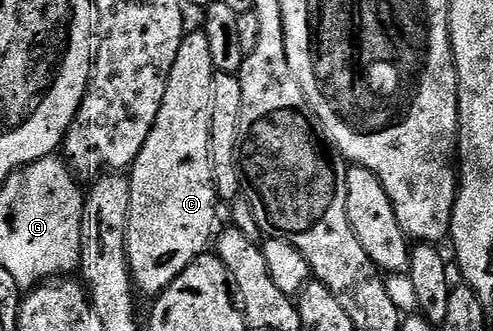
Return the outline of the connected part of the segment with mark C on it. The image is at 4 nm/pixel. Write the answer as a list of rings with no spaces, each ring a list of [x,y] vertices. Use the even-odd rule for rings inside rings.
[[[196,29],[196,31],[189,30],[185,34],[182,45],[178,49],[178,57],[174,57],[174,65],[170,69],[170,77],[168,78],[168,84],[166,85],[166,97],[162,97],[162,109],[158,109],[158,117],[154,121],[154,125],[150,129],[150,137],[146,137],[146,145],[142,145],[142,153],[138,153],[138,157],[133,161],[130,174],[128,175],[128,184],[130,185],[130,207],[128,209],[128,224],[126,225],[124,245],[126,247],[126,253],[128,254],[128,270],[132,273],[132,281],[135,290],[139,292],[141,296],[149,295],[149,297],[155,297],[164,291],[174,281],[174,277],[178,277],[178,273],[182,273],[182,269],[186,269],[186,265],[190,265],[198,258],[199,255],[205,254],[209,250],[210,244],[214,239],[214,231],[212,235],[212,226],[216,223],[216,203],[218,204],[218,196],[216,193],[216,184],[212,182],[212,78],[218,74],[214,61],[210,57],[210,43],[204,36],[203,30]]]

